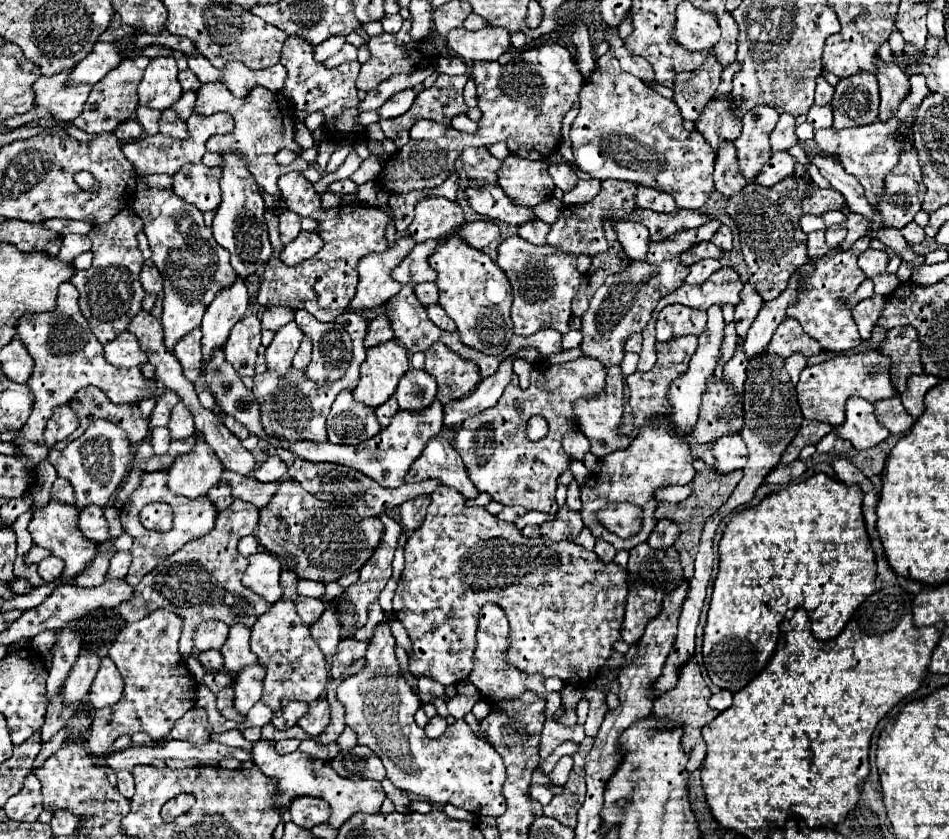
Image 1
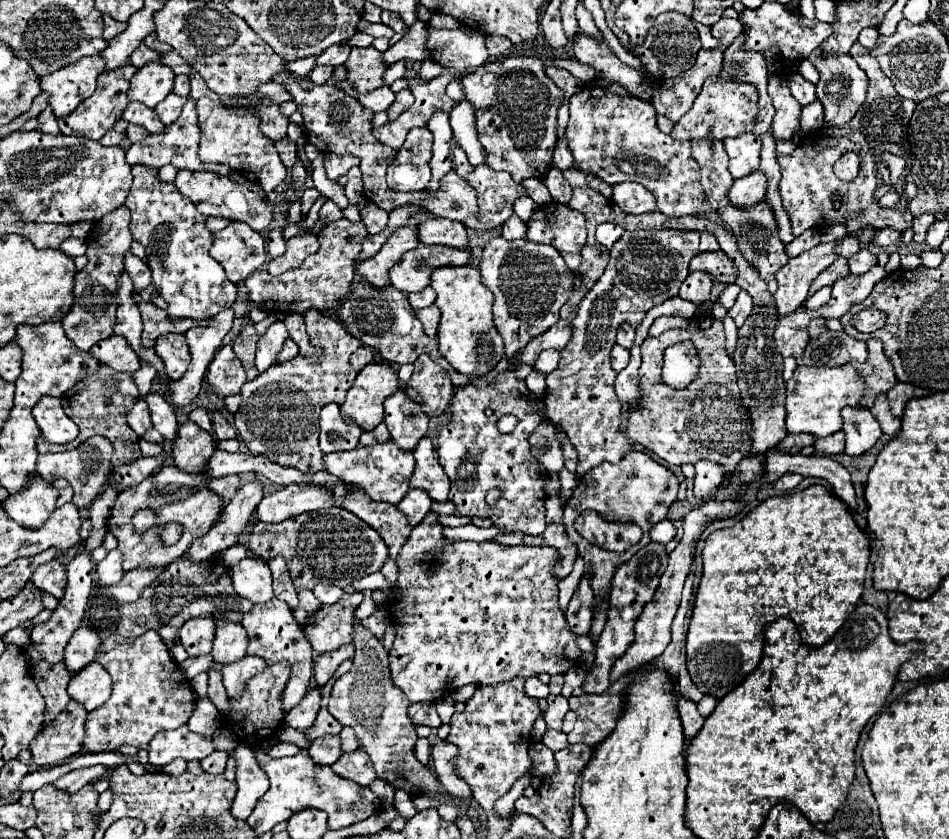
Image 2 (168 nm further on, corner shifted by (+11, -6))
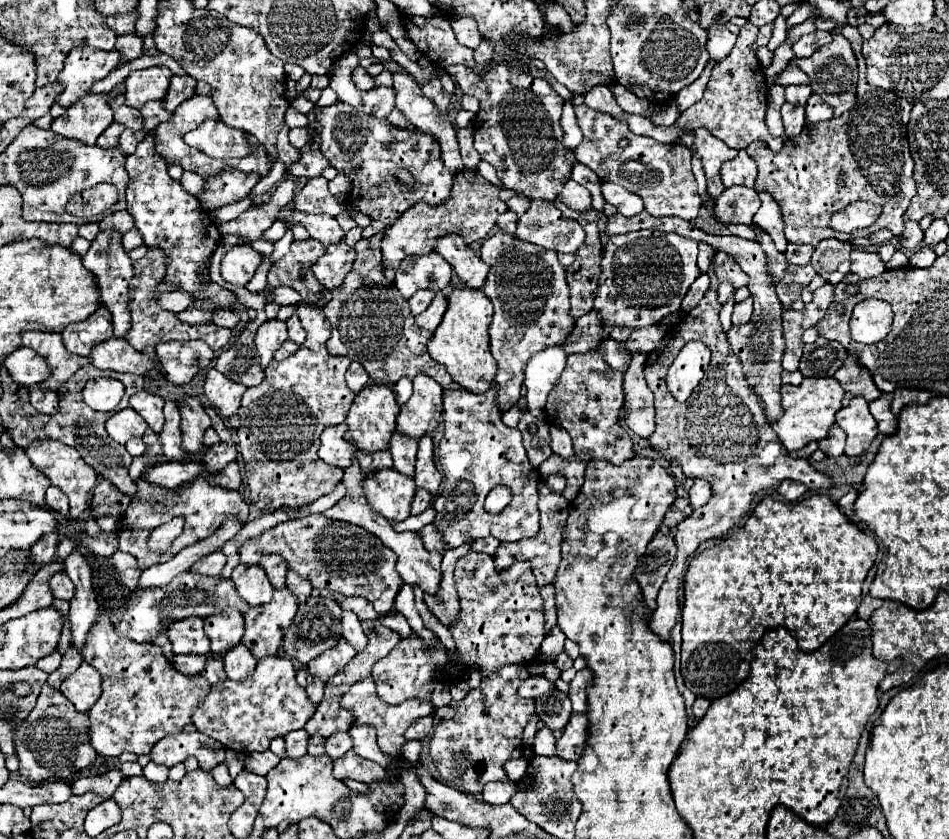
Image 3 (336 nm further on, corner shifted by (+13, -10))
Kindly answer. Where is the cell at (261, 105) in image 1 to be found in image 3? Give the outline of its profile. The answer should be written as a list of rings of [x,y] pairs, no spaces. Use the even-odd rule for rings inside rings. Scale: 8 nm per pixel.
[[[206,121],[196,131],[190,131],[184,141],[190,147],[200,149],[202,153],[214,159],[240,159],[250,153],[246,143],[246,133],[232,129],[222,121]]]

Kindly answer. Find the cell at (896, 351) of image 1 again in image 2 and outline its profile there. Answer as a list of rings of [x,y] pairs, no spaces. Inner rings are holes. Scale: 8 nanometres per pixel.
[[[868,339],[868,359],[860,363],[858,369],[864,375],[866,381],[866,393],[864,393],[864,403],[862,407],[870,409],[880,393],[886,393],[890,387],[898,383],[892,361],[884,353],[884,345],[880,339]]]

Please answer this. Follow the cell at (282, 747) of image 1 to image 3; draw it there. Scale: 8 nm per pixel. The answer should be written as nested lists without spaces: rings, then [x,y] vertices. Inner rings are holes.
[[[304,729],[288,733],[284,739],[286,739],[286,751],[288,751],[288,757],[298,759],[298,757],[306,755],[306,745],[308,745],[310,735],[308,735]]]

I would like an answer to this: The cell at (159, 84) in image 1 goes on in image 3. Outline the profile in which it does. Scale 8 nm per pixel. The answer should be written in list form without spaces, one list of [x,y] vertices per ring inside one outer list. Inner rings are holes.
[[[148,67],[132,71],[126,77],[126,105],[140,109],[150,99],[162,99],[170,85],[172,73],[168,67]]]

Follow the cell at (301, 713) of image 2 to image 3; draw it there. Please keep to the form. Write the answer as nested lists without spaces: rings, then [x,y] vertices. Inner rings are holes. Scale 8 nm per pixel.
[[[300,669],[300,671],[296,673],[296,677],[298,677],[298,685],[306,689],[310,701],[312,701],[314,705],[318,705],[320,699],[322,699],[322,695],[324,695],[324,687],[326,687],[326,683],[324,683],[322,679],[310,675],[306,669]]]

